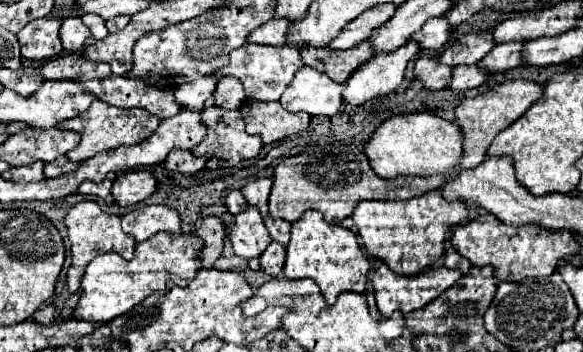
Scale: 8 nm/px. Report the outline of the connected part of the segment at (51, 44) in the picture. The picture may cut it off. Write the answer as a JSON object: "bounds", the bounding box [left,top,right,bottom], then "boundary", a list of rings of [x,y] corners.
{"bounds":[18,18,64,60],"boundary":[[[38,18],[28,22],[18,40],[22,46],[22,56],[26,60],[50,60],[56,58],[64,48],[60,42],[60,24],[56,18]]]}

